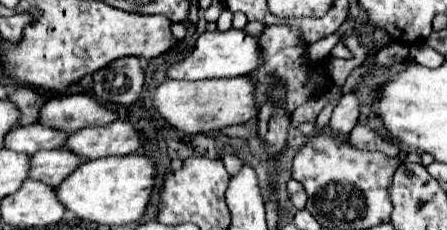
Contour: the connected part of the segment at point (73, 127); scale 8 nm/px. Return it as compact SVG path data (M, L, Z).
M85 93L59 95L49 99L41 109L41 123L75 133L83 127L107 127L117 121L117 113Z

